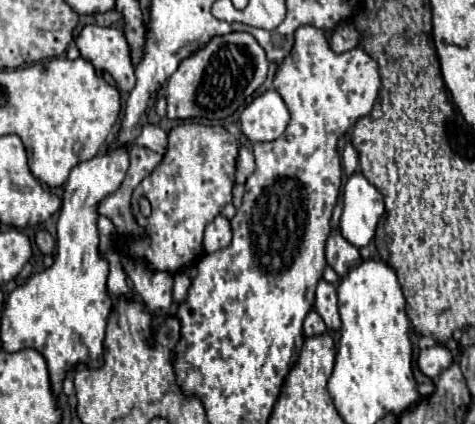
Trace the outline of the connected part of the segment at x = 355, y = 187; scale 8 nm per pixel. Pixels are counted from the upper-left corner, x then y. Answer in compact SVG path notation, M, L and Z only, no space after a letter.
M353 174L343 188L343 202L339 232L347 242L363 248L373 240L377 224L385 214L383 196L363 174Z

